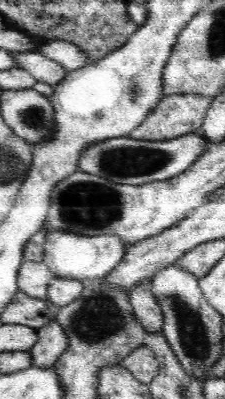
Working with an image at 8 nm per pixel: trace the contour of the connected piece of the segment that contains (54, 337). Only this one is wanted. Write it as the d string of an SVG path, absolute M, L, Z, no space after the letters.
M53 317L44 327L37 329L37 342L30 348L33 368L53 368L68 348L68 336Z

